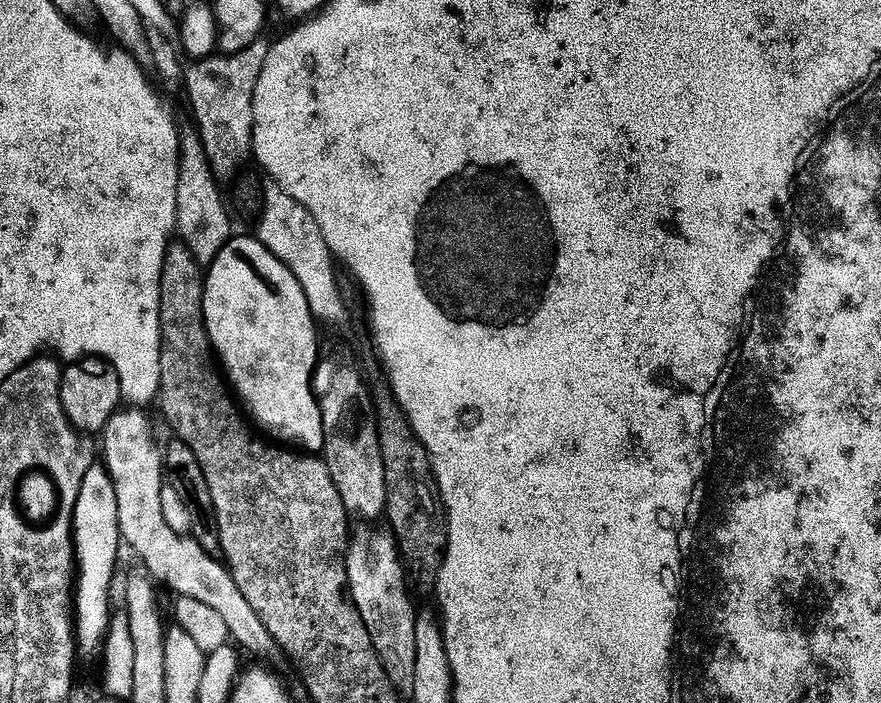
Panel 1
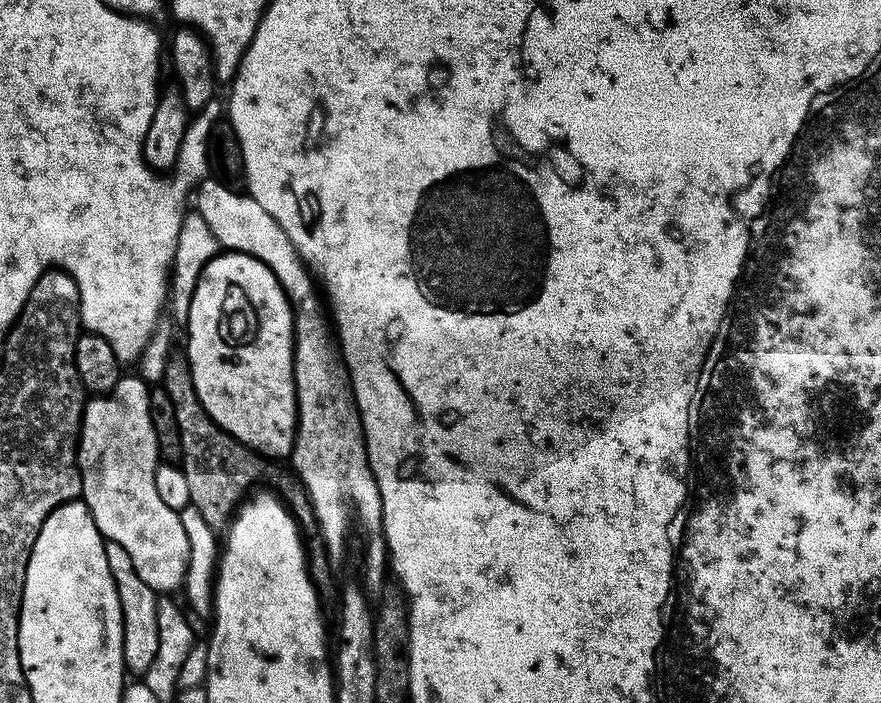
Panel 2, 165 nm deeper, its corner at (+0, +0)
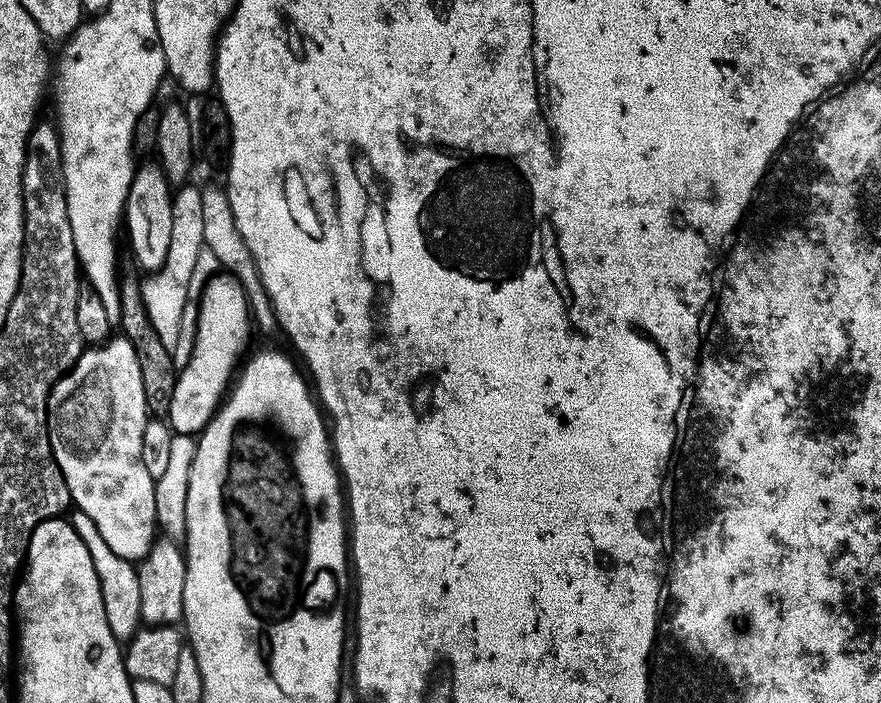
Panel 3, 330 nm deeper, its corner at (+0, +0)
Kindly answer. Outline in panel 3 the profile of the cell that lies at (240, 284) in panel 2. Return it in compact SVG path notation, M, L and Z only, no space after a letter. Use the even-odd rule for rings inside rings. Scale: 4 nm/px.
M220 272L208 278L203 286L204 292L196 310L193 351L186 367L177 373L174 398L170 398L170 410L166 417L175 435L195 437L203 432L222 403L238 360L237 354L232 352L232 344L236 338L232 326L233 319L241 314L244 304L243 295L239 293L240 283L231 275Z

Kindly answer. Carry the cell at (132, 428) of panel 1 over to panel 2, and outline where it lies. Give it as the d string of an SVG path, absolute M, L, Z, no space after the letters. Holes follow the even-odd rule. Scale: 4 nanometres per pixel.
M140 378L125 379L124 385L121 386L120 392L112 396L111 399L102 399L91 405L90 411L86 419L86 443L83 446L84 456L84 492L88 497L88 501L92 504L92 509L96 512L96 517L100 523L100 529L104 535L108 537L113 545L130 550L132 561L138 566L138 570L142 570L142 578L146 578L146 582L150 582L150 586L154 586L154 590L158 595L165 598L171 596L183 597L188 586L188 577L190 573L191 560L191 541L185 531L185 525L182 523L179 511L171 509L162 502L161 494L157 491L157 476L160 469L164 465L164 455L162 454L162 442L158 439L158 426L154 426L154 406L152 405L153 389L150 390L144 385L145 381Z

